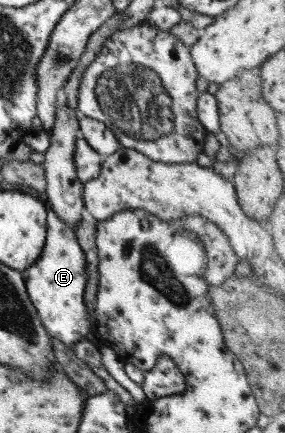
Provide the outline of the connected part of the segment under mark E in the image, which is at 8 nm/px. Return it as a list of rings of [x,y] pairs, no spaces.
[[[50,208],[46,212],[45,226],[45,241],[40,255],[20,273],[28,298],[46,333],[72,348],[90,332],[88,308],[84,304],[84,285],[88,279],[87,262],[73,229],[63,223]]]

